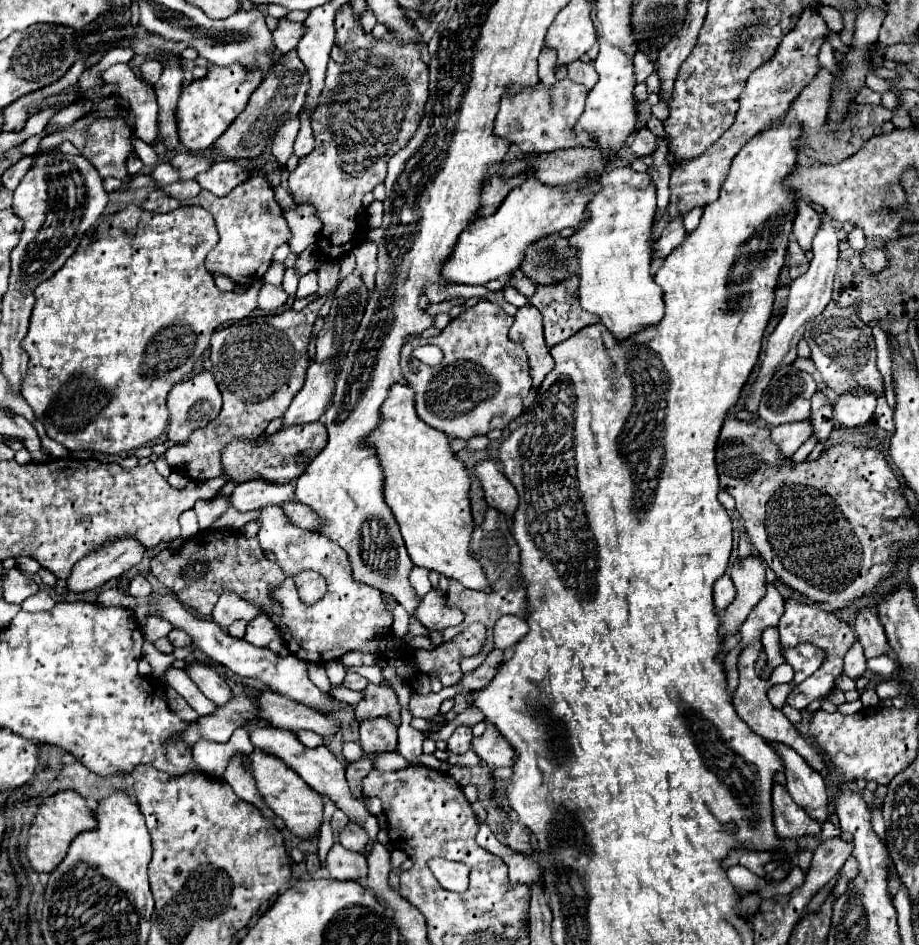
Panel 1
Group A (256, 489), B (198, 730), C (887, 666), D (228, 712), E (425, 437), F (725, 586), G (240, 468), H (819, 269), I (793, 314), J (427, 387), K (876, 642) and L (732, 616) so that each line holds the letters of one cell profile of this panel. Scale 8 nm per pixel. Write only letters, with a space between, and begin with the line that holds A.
A
B D
C
E
F
G
H I
J
K
L

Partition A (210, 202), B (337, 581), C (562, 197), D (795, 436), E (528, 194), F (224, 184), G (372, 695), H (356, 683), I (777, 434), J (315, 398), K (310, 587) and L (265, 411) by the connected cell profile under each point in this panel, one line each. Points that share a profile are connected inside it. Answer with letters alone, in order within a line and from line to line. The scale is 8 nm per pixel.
A
B
C E
D I
F
G
H
J
K
L

